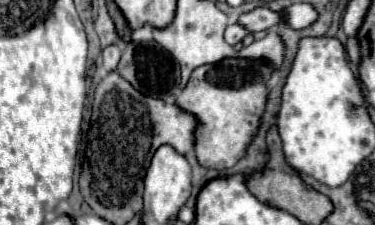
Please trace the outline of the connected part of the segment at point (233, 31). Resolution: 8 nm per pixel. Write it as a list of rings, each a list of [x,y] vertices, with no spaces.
[[[230,24],[228,28],[226,28],[226,34],[224,34],[224,38],[226,38],[226,42],[230,44],[230,46],[234,46],[234,44],[238,44],[238,42],[242,42],[246,36],[248,36],[250,32],[242,26],[242,24]]]

